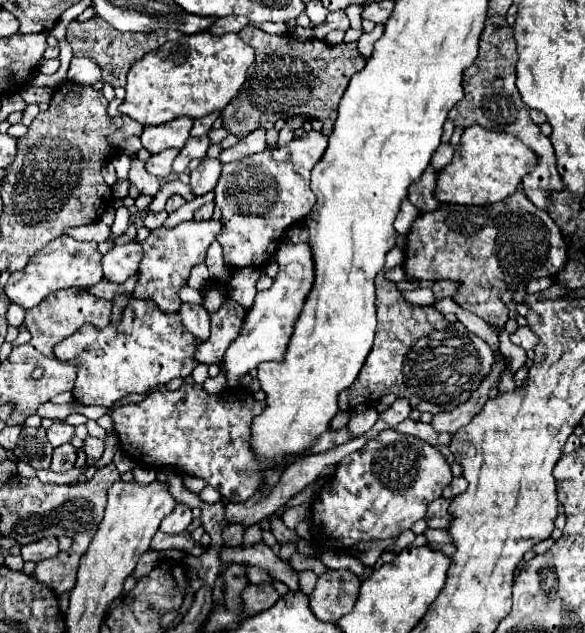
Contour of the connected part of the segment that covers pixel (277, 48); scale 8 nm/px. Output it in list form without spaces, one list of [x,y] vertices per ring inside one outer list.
[[[246,25],[238,35],[254,47],[256,59],[252,67],[248,67],[246,83],[238,97],[222,111],[224,129],[236,137],[246,137],[258,127],[272,129],[278,119],[306,115],[322,121],[322,133],[330,135],[348,81],[366,63],[366,59],[360,57],[356,43],[328,45],[320,39],[298,41],[290,33],[270,35],[252,25]]]

